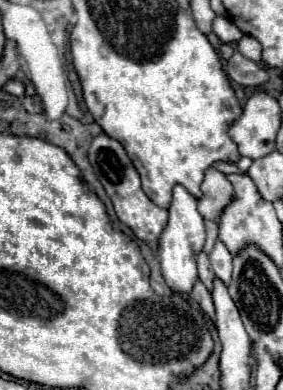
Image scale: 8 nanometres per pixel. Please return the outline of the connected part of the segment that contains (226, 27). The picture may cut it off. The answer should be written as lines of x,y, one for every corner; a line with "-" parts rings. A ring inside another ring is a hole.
216,17
212,29
222,43
236,43
244,37
244,33
228,17

